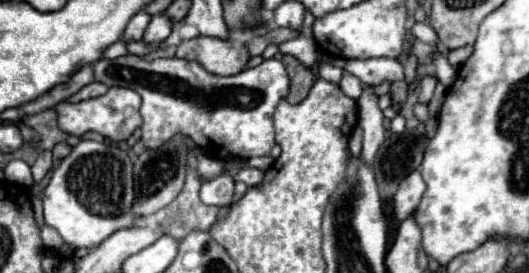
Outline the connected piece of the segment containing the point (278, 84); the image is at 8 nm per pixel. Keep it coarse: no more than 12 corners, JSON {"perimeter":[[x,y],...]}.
{"perimeter":[[126,54],[94,80],[142,96],[142,142],[270,154],[280,60],[236,76]]}

